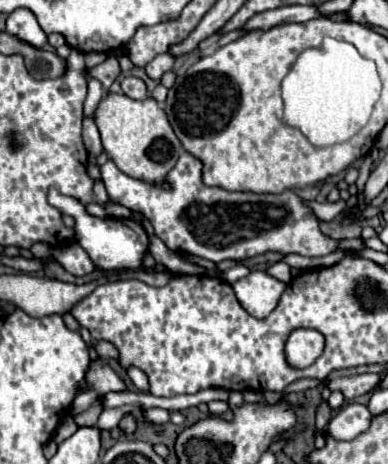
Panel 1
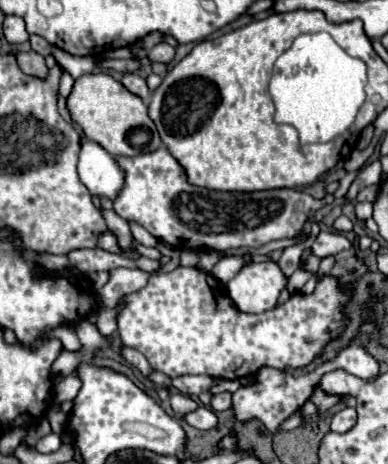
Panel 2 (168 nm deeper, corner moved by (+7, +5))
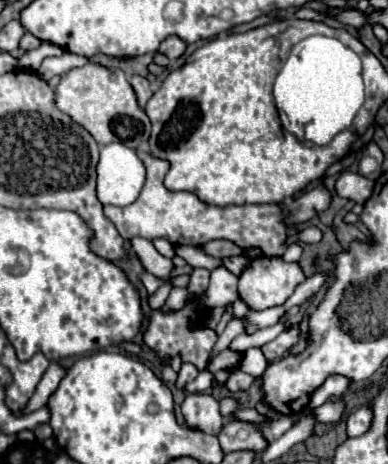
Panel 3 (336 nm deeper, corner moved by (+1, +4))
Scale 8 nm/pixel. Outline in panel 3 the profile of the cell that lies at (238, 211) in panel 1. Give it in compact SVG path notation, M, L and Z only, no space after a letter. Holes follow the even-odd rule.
M138 152L138 156L146 168L146 182L138 200L124 208L104 206L106 218L116 226L124 240L130 240L132 236L142 236L148 240L166 238L174 246L182 244L202 246L210 240L230 240L238 248L260 248L264 256L282 256L286 250L284 246L286 228L308 222L312 216L318 214L318 210L324 210L330 204L330 192L324 186L314 186L312 190L306 190L300 196L296 196L288 206L286 204L214 206L202 202L192 192L168 190L164 186L164 176L170 168L166 160L156 158L148 152Z

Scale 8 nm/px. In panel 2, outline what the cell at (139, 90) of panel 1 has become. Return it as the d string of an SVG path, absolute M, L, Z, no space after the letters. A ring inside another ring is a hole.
M124 73L124 77L122 77L122 85L124 85L130 93L138 95L140 99L144 99L144 101L150 99L148 85L146 85L146 81L144 81L140 75L136 75L136 73Z

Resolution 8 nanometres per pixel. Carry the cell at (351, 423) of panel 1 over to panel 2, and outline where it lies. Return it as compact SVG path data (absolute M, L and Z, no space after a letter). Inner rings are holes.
M344 407L332 417L332 431L346 433L346 431L350 431L354 427L354 423L356 423L356 409Z

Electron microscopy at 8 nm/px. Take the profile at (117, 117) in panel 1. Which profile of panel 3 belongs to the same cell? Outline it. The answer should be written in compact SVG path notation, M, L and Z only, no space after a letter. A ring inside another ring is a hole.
M94 62L86 64L84 68L70 70L56 86L56 106L86 128L100 146L110 142L120 142L132 150L148 146L152 128L150 118L146 116L144 108L138 106L136 94L122 70L108 70Z

